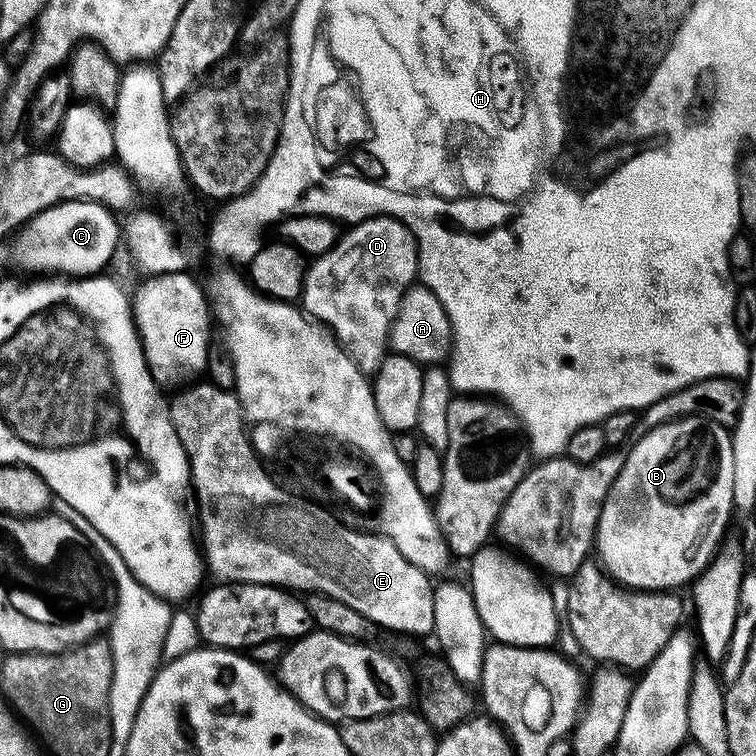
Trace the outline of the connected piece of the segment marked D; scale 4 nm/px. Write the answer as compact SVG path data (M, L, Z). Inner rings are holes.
M371 216L368 220L361 220L359 224L347 230L349 232L345 231L330 251L323 252L307 265L306 276L309 281L356 280L356 284L305 283L302 308L313 321L319 322L325 329L330 330L336 343L360 367L361 372L375 374L389 351L388 335L398 314L398 306L417 279L420 255L416 249L416 235L409 230L403 220L395 220L392 216Z

